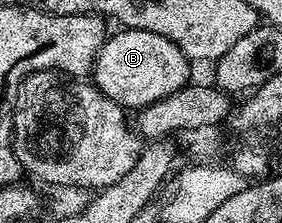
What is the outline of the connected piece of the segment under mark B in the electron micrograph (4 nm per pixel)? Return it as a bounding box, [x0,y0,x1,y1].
[93,28,189,110]

